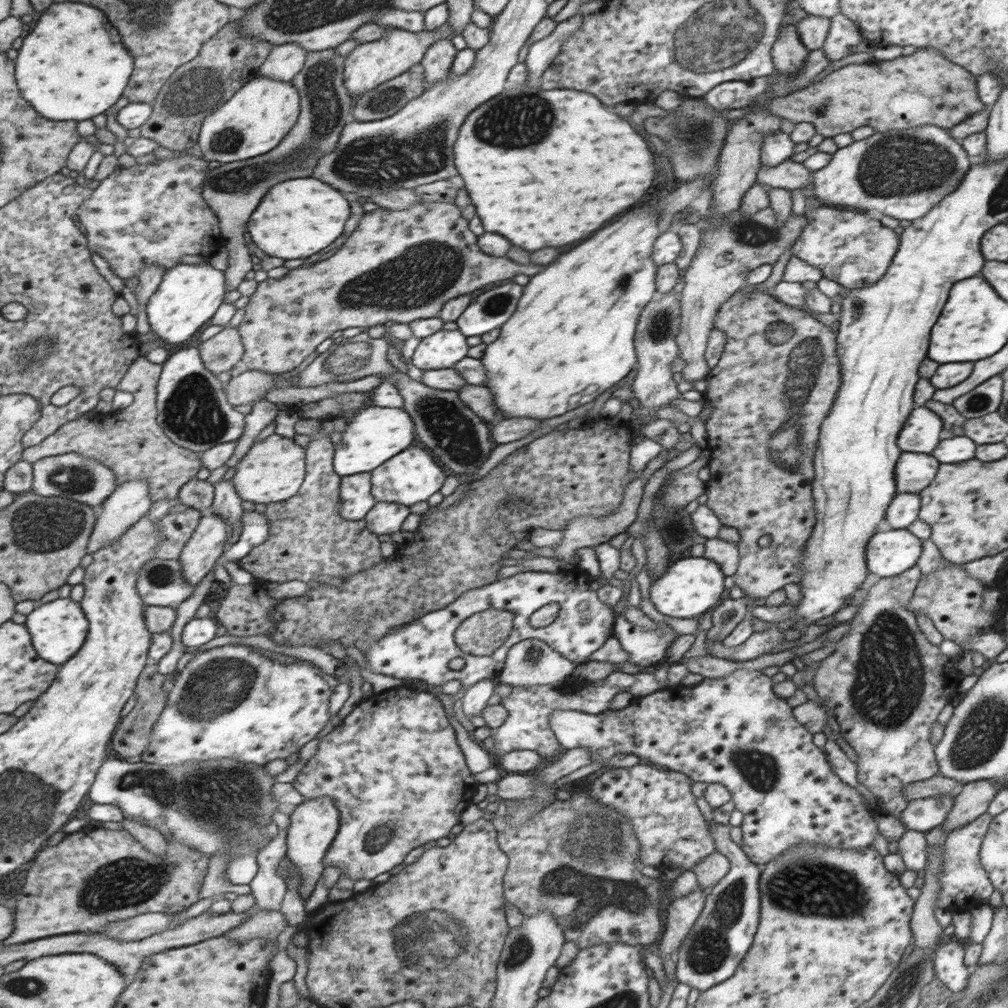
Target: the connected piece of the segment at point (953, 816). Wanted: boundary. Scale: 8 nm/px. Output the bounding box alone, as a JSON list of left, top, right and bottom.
[942,780,1001,833]

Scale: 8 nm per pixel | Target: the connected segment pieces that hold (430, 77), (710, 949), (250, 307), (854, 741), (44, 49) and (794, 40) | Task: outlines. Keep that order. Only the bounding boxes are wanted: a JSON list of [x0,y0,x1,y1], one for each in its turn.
[[420,37,457,86],[675,821,760,991],[238,201,541,375],[812,567,960,822],[14,2,135,121],[772,24,808,75]]

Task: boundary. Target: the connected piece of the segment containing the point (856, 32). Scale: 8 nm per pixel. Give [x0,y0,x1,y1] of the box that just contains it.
[820,12,866,61]

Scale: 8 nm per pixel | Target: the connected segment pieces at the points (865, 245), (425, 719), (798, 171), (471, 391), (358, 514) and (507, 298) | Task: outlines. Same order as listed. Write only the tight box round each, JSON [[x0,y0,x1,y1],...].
[[790,205,897,289],[293,686,475,881],[756,160,811,191],[457,384,504,426],[339,473,376,520],[456,282,521,337]]

